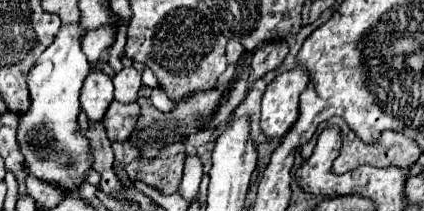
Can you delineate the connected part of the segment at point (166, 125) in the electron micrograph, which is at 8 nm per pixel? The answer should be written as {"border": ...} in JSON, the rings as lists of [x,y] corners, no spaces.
{"border":[[[229,84],[227,86],[217,86],[209,92],[195,92],[195,96],[181,100],[171,114],[159,112],[151,104],[149,98],[139,98],[137,102],[141,106],[141,122],[137,122],[137,126],[135,126],[135,130],[129,138],[129,144],[141,148],[141,152],[147,152],[147,150],[161,150],[161,148],[165,148],[169,144],[175,144],[175,142],[183,142],[189,134],[205,128],[207,120],[211,118],[213,110],[217,108],[217,102],[221,102],[221,98],[225,96],[227,88],[229,88]]]}

